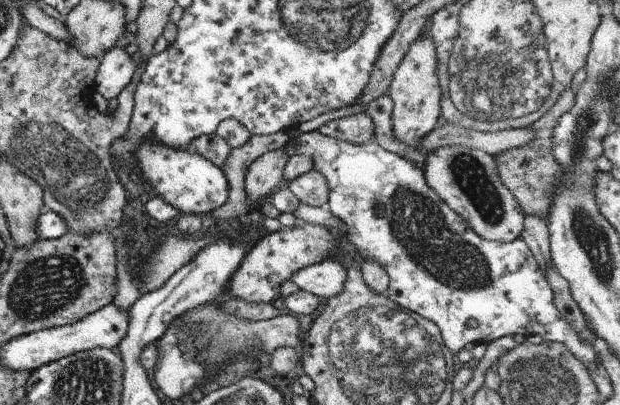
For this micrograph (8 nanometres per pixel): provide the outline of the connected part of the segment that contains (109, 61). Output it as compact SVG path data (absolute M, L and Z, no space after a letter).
M114 45L99 59L92 84L105 100L116 98L135 71L133 58L124 48Z

